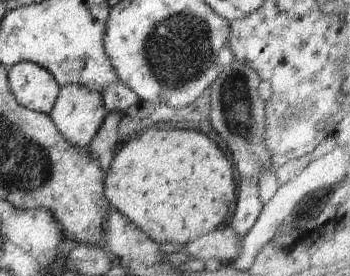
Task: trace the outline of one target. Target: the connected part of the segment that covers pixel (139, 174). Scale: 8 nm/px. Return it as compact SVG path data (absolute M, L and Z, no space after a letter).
M151 127L122 141L106 171L104 194L111 207L119 210L158 244L188 244L215 231L225 221L237 187L231 169L233 167L223 151L203 131Z

